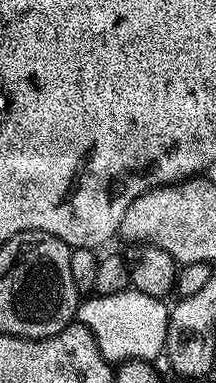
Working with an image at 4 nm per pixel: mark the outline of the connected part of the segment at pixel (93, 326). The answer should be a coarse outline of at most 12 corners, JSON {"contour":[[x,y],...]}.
{"contour":[[129,288],[87,296],[77,321],[112,364],[151,362],[169,306]]}

